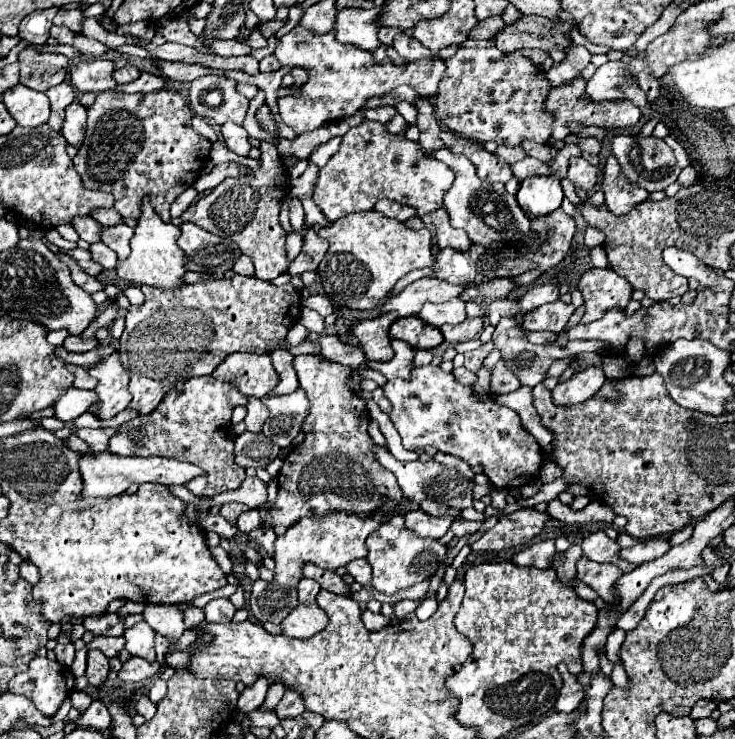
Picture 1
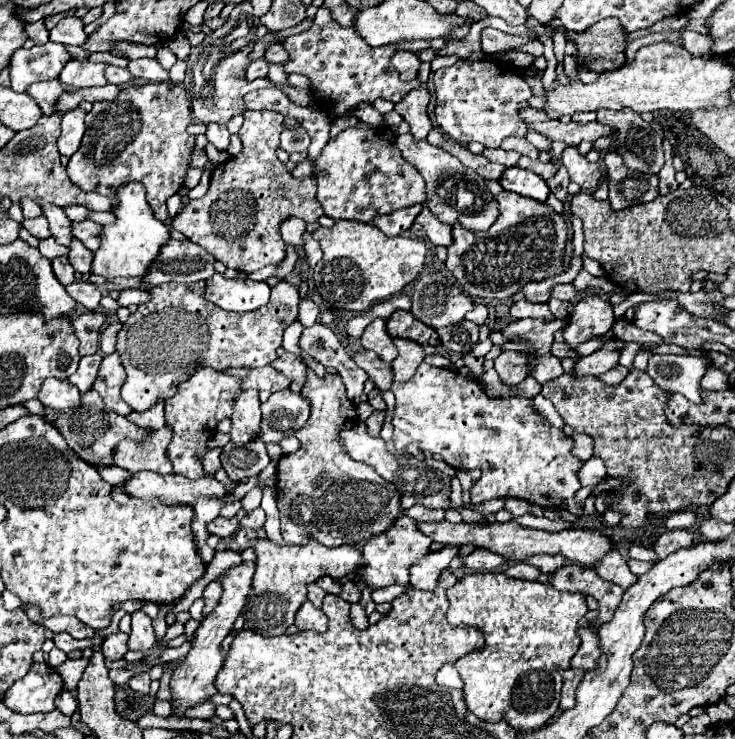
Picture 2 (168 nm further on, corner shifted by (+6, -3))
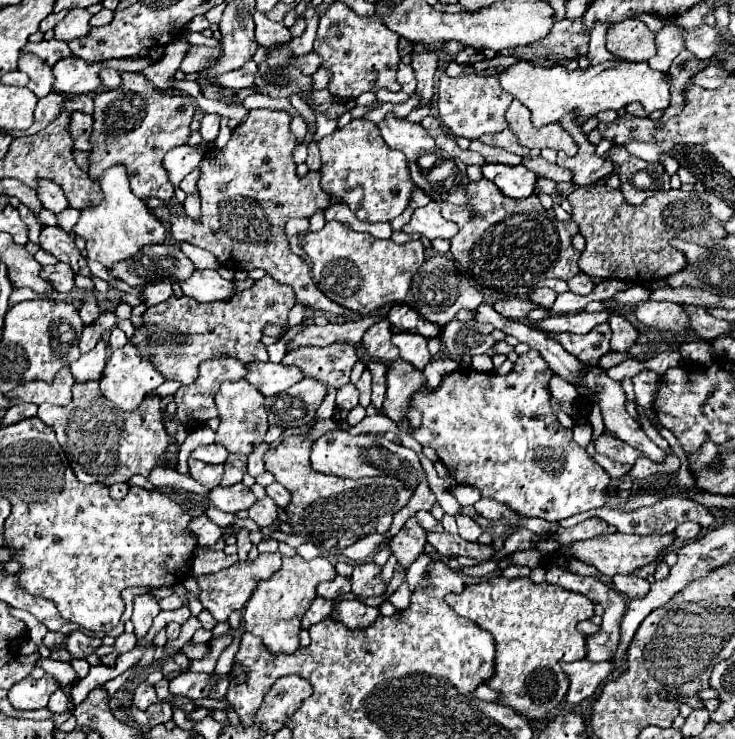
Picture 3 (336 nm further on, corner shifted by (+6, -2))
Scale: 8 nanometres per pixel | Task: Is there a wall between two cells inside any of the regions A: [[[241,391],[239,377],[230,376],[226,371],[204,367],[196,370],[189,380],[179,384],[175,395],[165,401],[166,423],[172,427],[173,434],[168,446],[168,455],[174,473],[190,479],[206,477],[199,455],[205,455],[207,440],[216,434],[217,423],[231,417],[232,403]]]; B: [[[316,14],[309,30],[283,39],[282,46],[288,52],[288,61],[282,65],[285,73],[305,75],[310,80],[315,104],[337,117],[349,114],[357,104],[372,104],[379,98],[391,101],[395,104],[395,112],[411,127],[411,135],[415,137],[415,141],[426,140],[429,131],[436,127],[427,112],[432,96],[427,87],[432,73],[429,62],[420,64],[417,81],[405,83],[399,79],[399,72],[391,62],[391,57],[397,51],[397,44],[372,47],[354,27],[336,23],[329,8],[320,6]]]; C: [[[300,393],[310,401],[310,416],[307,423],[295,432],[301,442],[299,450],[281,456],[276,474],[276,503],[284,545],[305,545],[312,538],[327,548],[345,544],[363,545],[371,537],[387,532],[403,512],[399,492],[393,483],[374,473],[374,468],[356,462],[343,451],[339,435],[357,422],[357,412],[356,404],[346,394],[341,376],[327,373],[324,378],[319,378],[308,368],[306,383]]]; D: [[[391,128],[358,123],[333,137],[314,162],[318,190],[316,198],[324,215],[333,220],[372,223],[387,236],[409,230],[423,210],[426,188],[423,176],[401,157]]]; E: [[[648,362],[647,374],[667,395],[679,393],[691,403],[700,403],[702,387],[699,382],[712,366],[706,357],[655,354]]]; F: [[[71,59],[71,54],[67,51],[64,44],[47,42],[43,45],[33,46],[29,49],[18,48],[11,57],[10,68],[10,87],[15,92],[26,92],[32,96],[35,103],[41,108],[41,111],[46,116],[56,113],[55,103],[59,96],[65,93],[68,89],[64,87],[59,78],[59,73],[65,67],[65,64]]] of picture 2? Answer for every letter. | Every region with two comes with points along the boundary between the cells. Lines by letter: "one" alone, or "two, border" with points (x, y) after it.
A: one
B: two, border (416, 81), (419, 85), (410, 89), (395, 104)
C: one
D: two, border (423, 204), (416, 203), (376, 216), (372, 222)
E: one
F: two, border (57, 79), (43, 79), (33, 82), (25, 91)

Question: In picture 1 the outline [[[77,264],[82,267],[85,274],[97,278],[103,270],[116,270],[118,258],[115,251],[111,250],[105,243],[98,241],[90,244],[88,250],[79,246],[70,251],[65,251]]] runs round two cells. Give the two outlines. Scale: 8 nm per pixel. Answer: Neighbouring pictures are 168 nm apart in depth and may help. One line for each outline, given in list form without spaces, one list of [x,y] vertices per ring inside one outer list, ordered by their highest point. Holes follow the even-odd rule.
[[[98,241],[97,243],[90,244],[88,248],[90,256],[93,256],[98,264],[101,264],[102,268],[105,270],[116,270],[116,265],[118,264],[118,258],[115,251],[111,250],[105,243]]]
[[[77,246],[74,249],[70,249],[70,251],[68,250],[65,252],[68,253],[68,255],[72,257],[80,267],[82,267],[84,273],[89,274],[89,276],[97,278],[97,275],[104,270],[101,264],[98,264],[98,261],[95,261],[93,256],[90,256],[89,250],[85,250]]]

